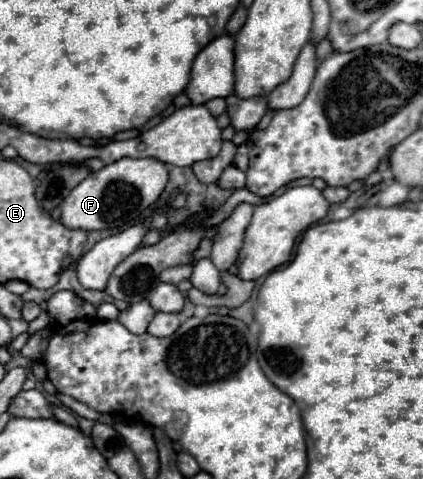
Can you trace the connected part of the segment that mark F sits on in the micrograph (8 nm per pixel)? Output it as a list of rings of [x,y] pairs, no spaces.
[[[121,158],[99,172],[91,172],[69,198],[61,202],[61,224],[69,230],[107,230],[121,228],[121,224],[139,218],[151,204],[155,204],[169,182],[167,166],[157,158]]]

